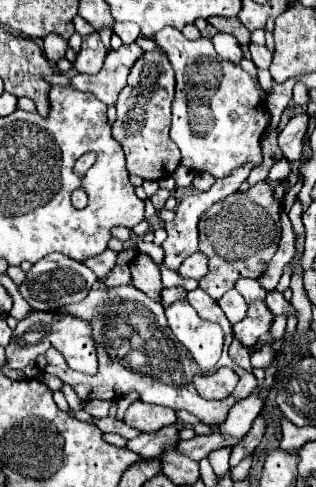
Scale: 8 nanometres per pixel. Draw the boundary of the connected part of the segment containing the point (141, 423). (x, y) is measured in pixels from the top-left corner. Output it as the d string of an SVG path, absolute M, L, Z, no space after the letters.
M134 401L126 415L124 421L136 429L140 429L142 433L152 433L158 431L162 427L168 427L170 423L176 421L176 413L168 407L160 407L160 405L148 405L144 401Z

